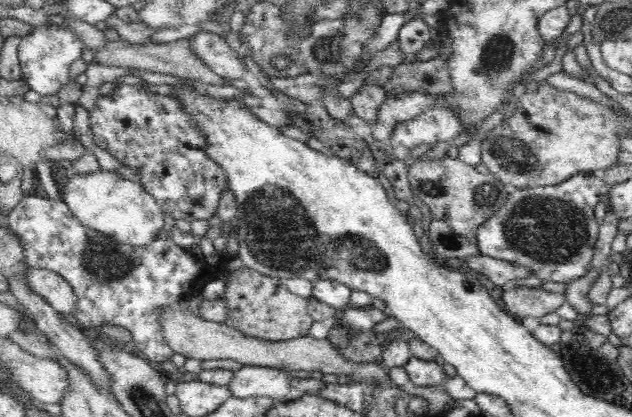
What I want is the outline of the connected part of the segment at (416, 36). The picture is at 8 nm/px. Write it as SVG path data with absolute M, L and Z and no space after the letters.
M413 18L402 25L398 40L405 52L404 63L415 63L416 53L433 42L430 28L423 18Z

